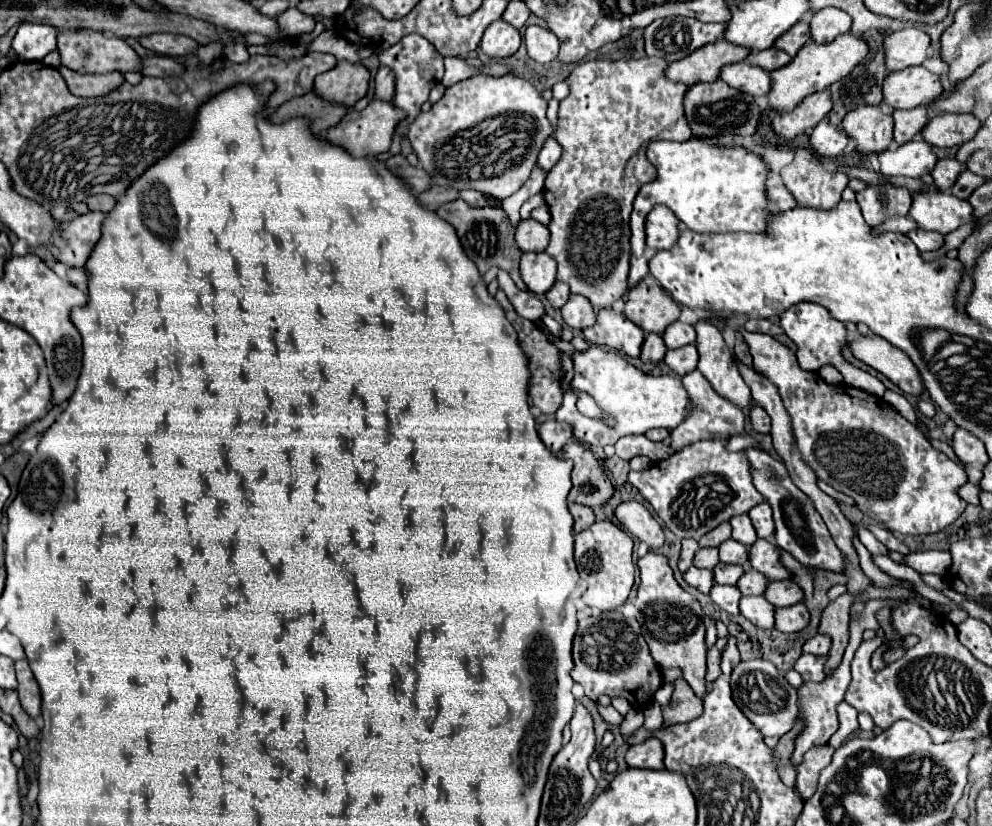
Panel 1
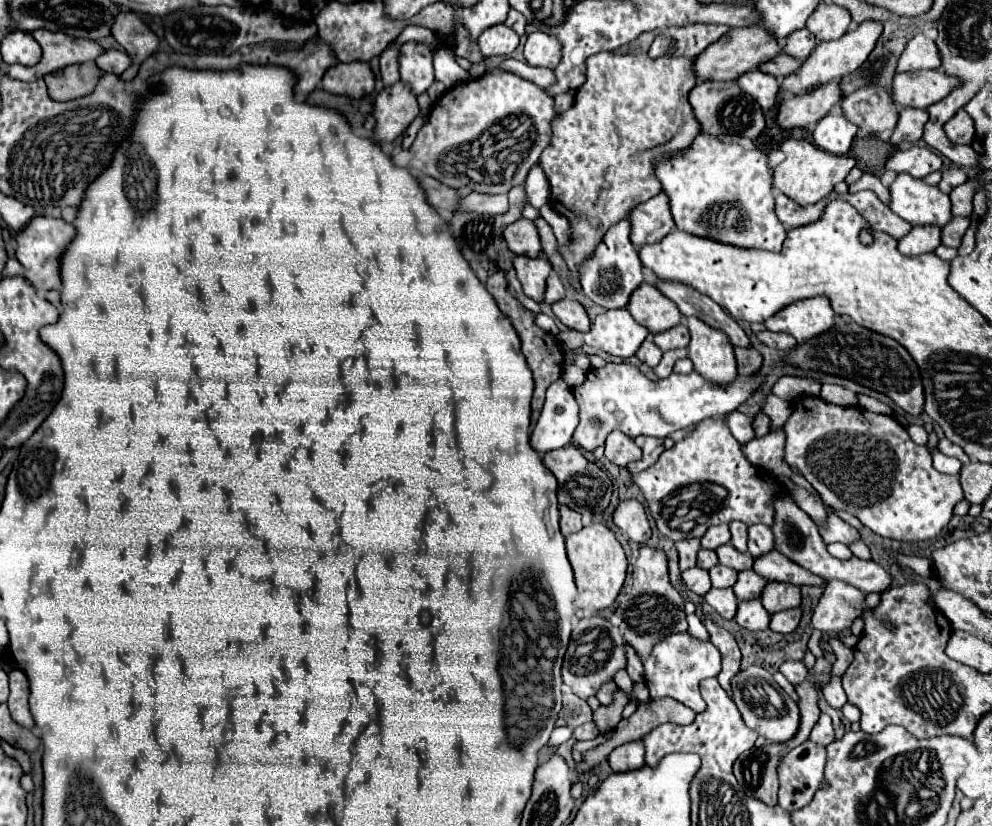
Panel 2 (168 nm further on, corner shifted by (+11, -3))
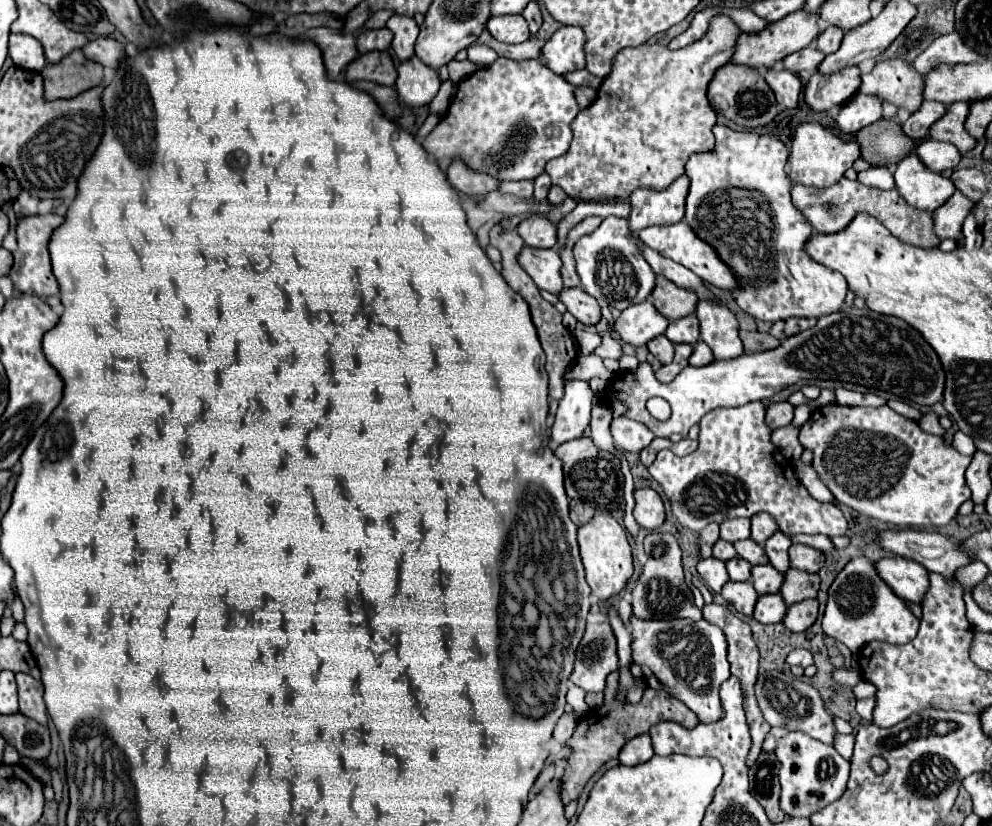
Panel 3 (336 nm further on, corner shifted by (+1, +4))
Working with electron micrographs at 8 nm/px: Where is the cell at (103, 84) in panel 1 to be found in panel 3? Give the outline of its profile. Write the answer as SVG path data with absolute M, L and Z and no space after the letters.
M72 51L56 65L46 65L42 69L44 77L44 97L72 99L104 81L104 67L96 61L86 59L82 51Z

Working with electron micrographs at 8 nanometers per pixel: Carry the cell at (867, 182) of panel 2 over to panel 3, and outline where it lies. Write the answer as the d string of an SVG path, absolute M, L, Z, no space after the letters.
M870 167L862 173L858 173L858 181L866 187L876 189L894 189L894 177L888 167Z

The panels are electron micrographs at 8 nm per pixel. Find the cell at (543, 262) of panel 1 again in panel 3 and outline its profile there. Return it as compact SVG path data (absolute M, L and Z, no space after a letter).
M524 247L518 255L520 267L532 277L538 289L546 289L554 295L562 291L562 277L560 277L560 255L554 249L534 249Z

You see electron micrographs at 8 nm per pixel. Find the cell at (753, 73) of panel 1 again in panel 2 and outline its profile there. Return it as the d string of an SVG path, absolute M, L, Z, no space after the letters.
M752 70L752 72L746 72L742 74L738 80L738 86L750 94L764 110L770 110L776 102L778 102L778 92L780 92L780 82L770 76L770 74L764 74L760 70Z

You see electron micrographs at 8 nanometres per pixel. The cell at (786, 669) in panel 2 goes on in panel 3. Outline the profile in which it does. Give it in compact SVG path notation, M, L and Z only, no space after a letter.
M796 649L796 651L792 651L792 653L788 655L786 663L790 663L790 665L800 665L800 667L808 667L808 665L812 665L814 661L812 661L812 653L810 653L810 651L806 651L806 649Z

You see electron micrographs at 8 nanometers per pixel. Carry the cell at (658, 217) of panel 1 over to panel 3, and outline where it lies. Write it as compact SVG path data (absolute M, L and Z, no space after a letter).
M678 177L668 189L636 189L630 195L630 231L638 233L652 225L672 225L684 217L684 201L688 195L688 177Z

